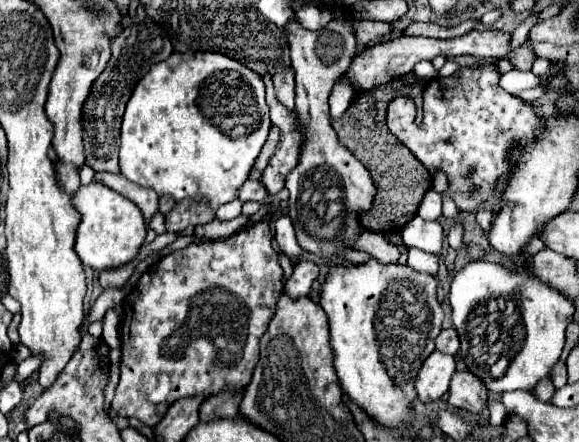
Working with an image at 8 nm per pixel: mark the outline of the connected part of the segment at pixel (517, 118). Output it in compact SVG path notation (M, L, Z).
M467 65L461 67L453 77L447 79L433 79L425 91L423 91L423 123L415 125L415 103L409 97L397 97L387 109L387 125L389 131L403 141L413 155L429 169L443 169L443 173L449 177L449 191L461 211L475 211L489 195L493 195L495 183L509 173L509 149L511 145L525 145L529 143L537 131L541 131L539 115L531 105L525 105L521 99L505 93L499 87L499 73L485 65L477 71L469 69Z

